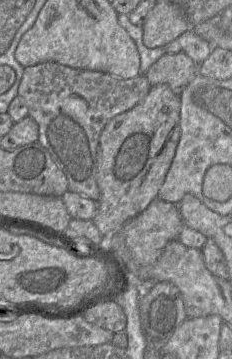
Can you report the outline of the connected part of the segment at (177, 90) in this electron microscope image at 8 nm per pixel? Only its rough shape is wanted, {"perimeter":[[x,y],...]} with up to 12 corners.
{"perimeter":[[166,52],[144,76],[180,95],[199,65],[184,52]]}

